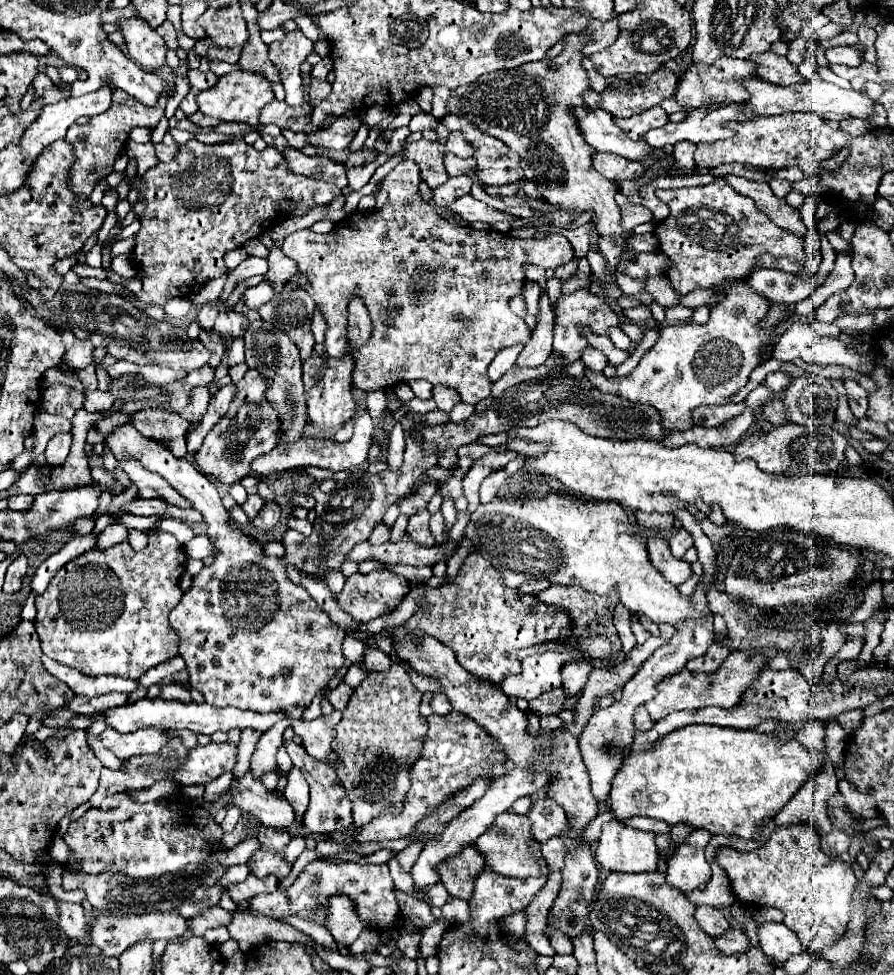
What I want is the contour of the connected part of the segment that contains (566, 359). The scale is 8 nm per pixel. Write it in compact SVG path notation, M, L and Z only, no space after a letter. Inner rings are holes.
M579 288L575 292L569 294L561 294L555 302L555 308L559 308L557 320L555 320L555 338L553 338L553 354L561 356L563 366L573 364L575 360L581 360L583 350L587 350L591 344L583 338L581 328L591 328L593 334L599 336L609 336L609 328L613 326L621 326L621 316L607 304L605 298L595 296L591 290L587 288Z

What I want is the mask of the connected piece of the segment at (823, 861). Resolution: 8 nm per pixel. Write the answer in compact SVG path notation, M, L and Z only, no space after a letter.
M799 824L775 830L767 844L753 852L721 848L717 852L717 862L729 876L739 902L783 910L785 926L799 936L807 950L821 954L823 948L833 946L843 938L851 920L849 904L857 878L851 864L821 852L819 836L813 826Z

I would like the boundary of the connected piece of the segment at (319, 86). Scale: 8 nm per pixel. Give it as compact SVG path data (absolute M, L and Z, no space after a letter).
M310 81L309 106L311 106L311 112L315 108L315 104L319 104L321 100L327 98L327 90L331 90L331 84L329 82Z

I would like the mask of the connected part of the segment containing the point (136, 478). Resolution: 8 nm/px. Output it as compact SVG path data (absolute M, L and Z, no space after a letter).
M121 458L119 466L129 474L131 482L139 490L139 496L135 500L163 498L179 508L191 508L191 504L183 496L179 496L179 492L167 480L163 480L163 478L159 478L159 474L143 468L141 462L137 462L135 458Z

